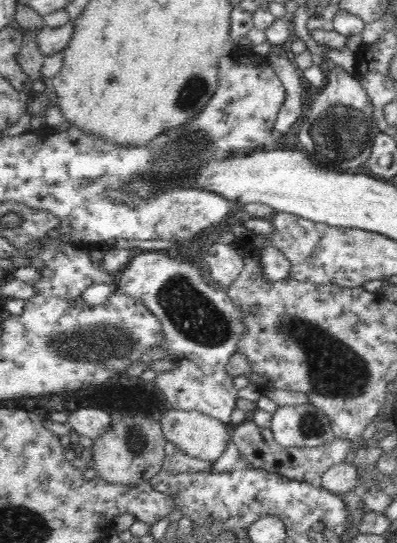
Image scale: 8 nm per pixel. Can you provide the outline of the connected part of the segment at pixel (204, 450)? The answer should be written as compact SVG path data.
M169 409L162 414L160 423L168 441L175 443L177 448L185 451L185 454L211 463L214 463L225 452L232 440L230 425L211 418L201 411Z

